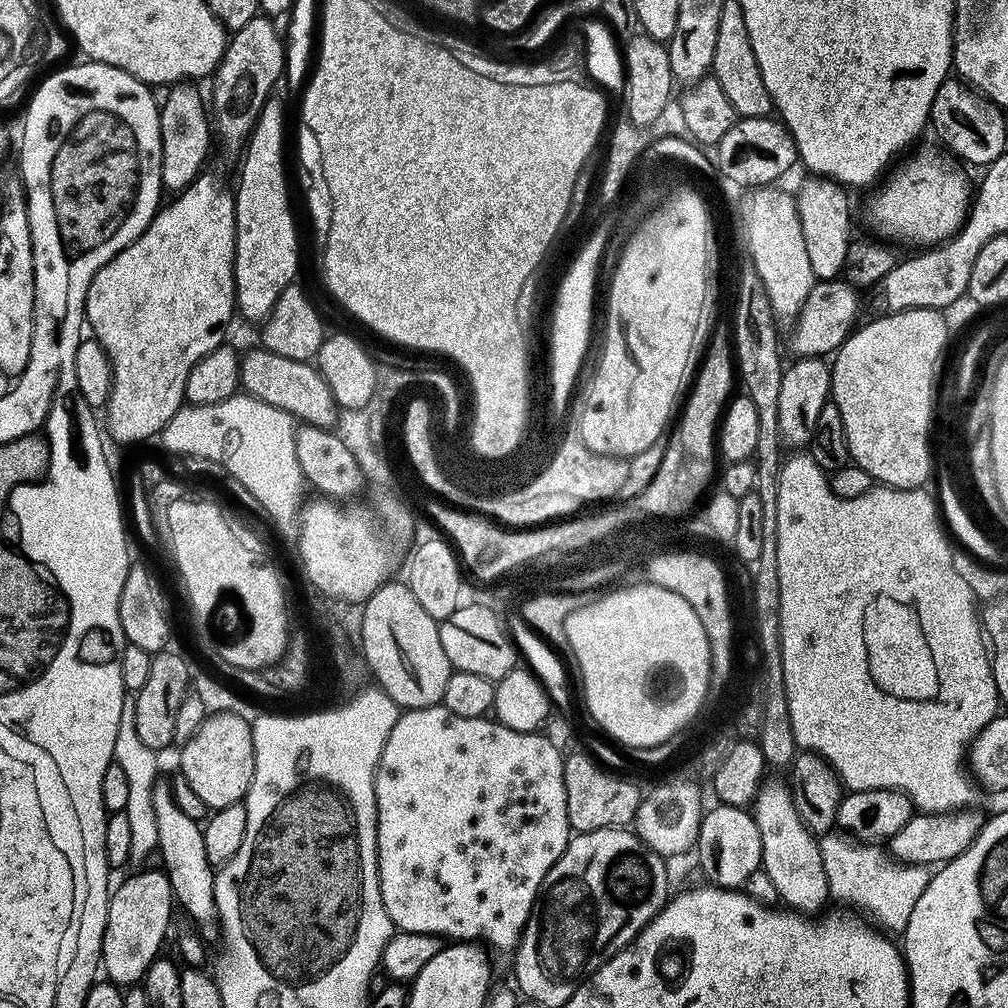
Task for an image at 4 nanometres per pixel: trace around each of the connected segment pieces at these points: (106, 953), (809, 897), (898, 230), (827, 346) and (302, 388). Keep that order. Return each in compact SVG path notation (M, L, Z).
M136 872L120 885L111 889L109 914L106 915L105 934L101 942L100 963L102 972L117 986L136 986L143 981L146 970L161 955L164 935L173 927L174 897L168 873Z
M765 779L756 789L756 798L750 805L750 811L762 838L761 867L776 886L779 899L789 909L803 915L819 913L830 898L826 874L822 868L817 837L798 818L791 787L785 781L783 784L780 780Z
M919 148L904 158L909 160L901 159L883 177L864 208L864 220L877 232L877 237L897 236L919 246L935 246L955 236L964 225L970 207L970 188L968 192L965 169L951 155Z
M843 278L813 283L799 314L794 317L796 333L792 336L793 353L791 355L796 358L801 356L824 358L835 353L837 348L841 348L857 325L856 315L860 316L862 312L861 297L856 296L859 296L858 289Z
M257 346L240 356L240 383L245 393L290 413L301 423L327 429L334 426L338 413L336 399L324 377L307 361L283 358L263 346Z

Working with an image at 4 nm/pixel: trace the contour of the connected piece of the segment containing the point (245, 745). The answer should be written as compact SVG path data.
M216 712L197 726L197 732L179 749L179 775L202 798L209 810L239 804L254 778L254 742L251 723L234 712Z

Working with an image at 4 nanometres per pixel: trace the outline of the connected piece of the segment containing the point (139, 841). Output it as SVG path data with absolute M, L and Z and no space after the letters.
M125 693L122 704L121 721L118 724L118 735L115 739L115 754L113 759L125 771L126 780L129 783L129 801L125 808L129 819L131 861L138 862L144 859L149 853L152 854L158 842L158 822L155 821L153 806L153 786L156 785L159 777L157 751L143 745L142 738L138 735L134 723L134 713L137 710L135 693Z

